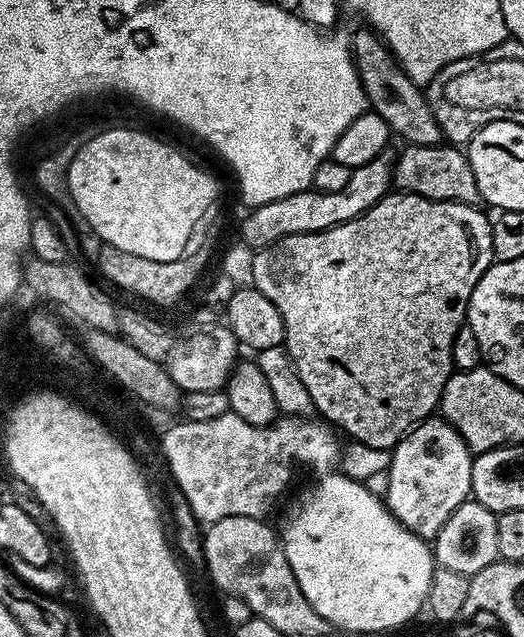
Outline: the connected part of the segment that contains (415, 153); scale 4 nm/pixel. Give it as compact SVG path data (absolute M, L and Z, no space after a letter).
M407 145L398 152L395 161L393 183L400 192L420 195L432 201L449 201L450 203L480 202L477 189L477 177L473 177L473 165L469 165L466 154L458 146L440 145L438 147L416 147Z

